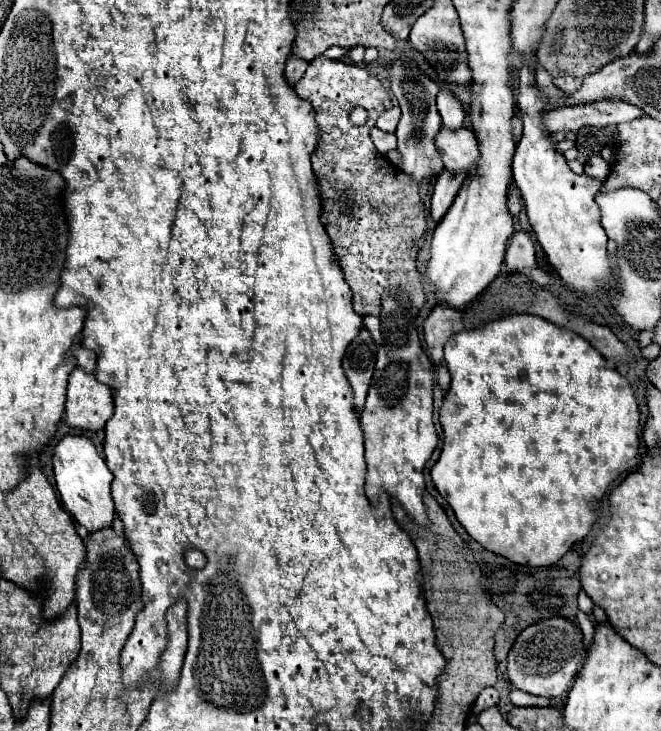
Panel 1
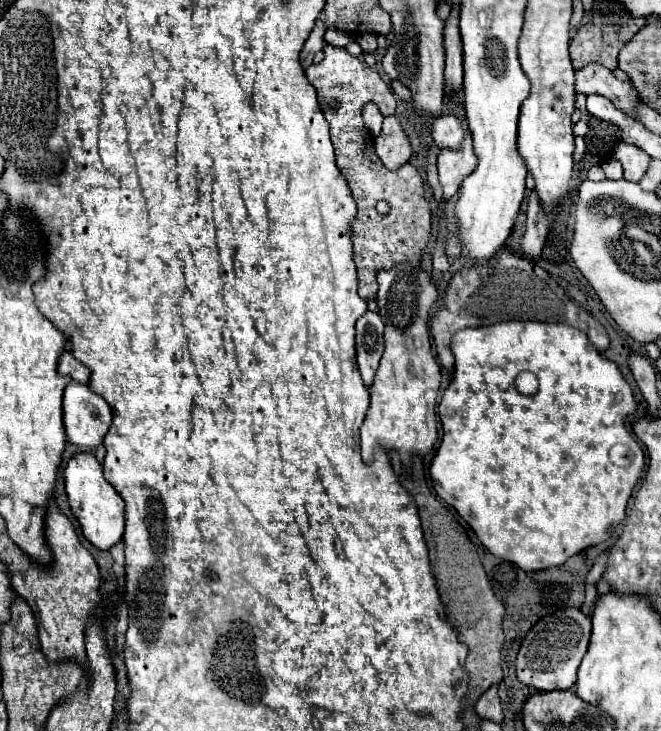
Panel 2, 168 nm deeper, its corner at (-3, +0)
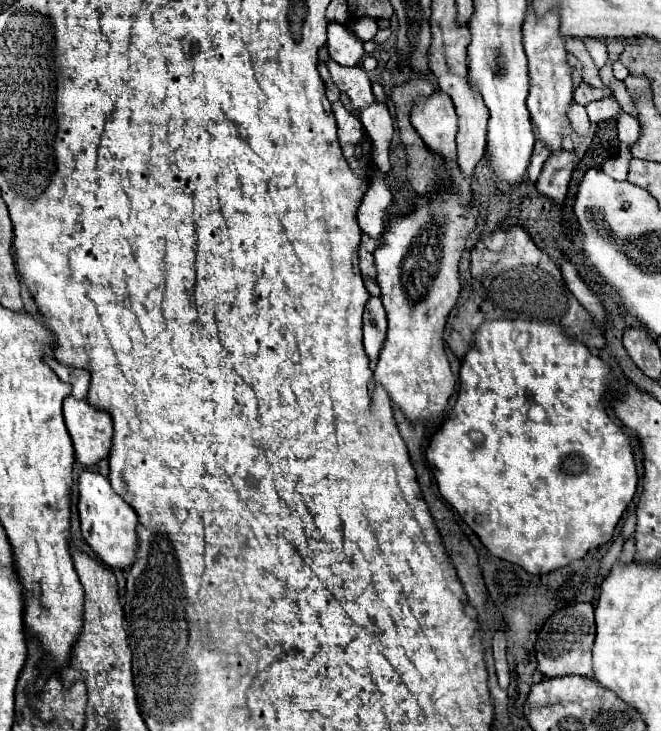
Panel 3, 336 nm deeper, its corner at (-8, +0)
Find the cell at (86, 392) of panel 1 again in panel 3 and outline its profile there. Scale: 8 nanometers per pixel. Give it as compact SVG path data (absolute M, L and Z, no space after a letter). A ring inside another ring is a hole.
M67 396L63 400L63 416L73 438L75 460L81 466L91 466L107 458L113 438L113 420L107 410L99 410L87 400Z

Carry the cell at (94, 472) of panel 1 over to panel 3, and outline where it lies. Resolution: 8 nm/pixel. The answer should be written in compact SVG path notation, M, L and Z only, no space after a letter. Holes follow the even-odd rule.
M81 470L79 474L79 518L81 518L81 532L87 544L93 548L93 552L113 568L127 568L131 566L135 558L135 546L137 546L137 514L135 510L121 498L117 496L109 480L95 472L95 470Z

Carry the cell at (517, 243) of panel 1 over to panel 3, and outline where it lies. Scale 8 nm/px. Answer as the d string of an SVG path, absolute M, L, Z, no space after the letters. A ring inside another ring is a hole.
M563 152L563 154L559 154L559 158L549 158L537 180L537 190L545 198L549 198L557 206L561 206L565 200L565 194L567 194L567 184L569 184L573 166L575 166L573 152Z

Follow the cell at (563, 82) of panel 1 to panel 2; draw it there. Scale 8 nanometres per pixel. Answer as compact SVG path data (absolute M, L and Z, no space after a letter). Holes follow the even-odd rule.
M588 64L582 70L576 70L576 92L582 94L602 94L606 96L618 110L622 110L630 118L638 118L636 106L640 102L638 92L630 80L618 80L608 68L602 64Z

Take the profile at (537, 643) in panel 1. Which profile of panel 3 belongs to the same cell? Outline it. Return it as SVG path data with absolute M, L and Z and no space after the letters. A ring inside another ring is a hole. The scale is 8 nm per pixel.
M575 604L563 610L557 610L549 622L539 632L537 640L537 670L545 678L559 678L559 676L585 676L591 678L591 648L595 640L595 620L593 620L593 604Z

